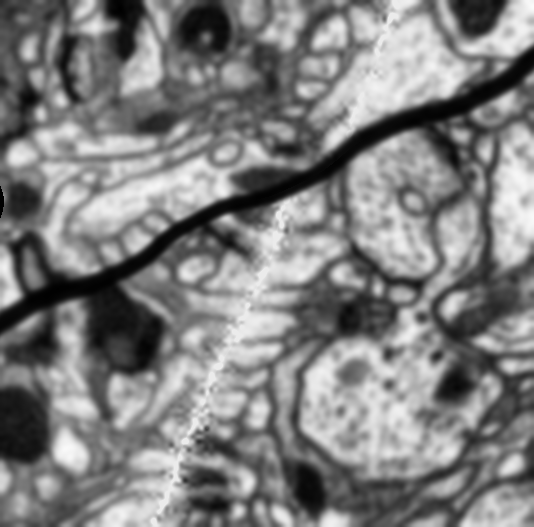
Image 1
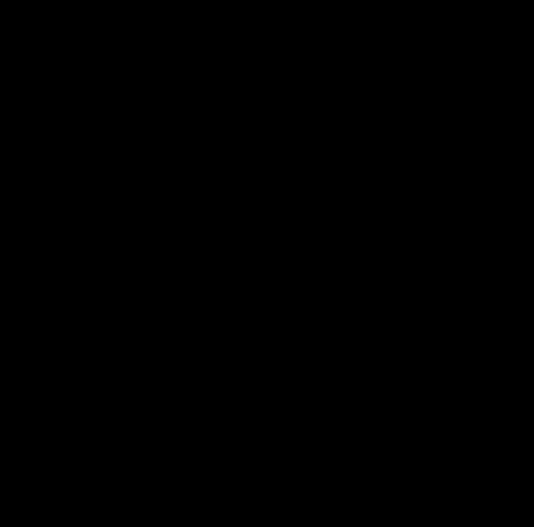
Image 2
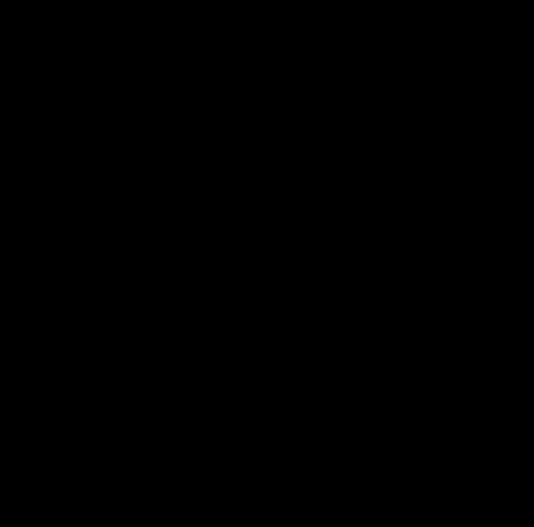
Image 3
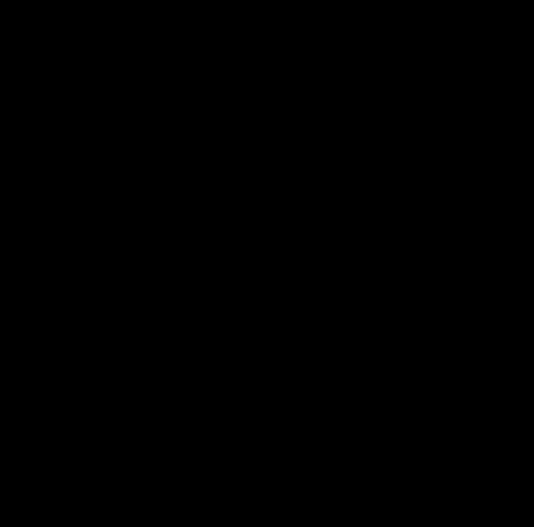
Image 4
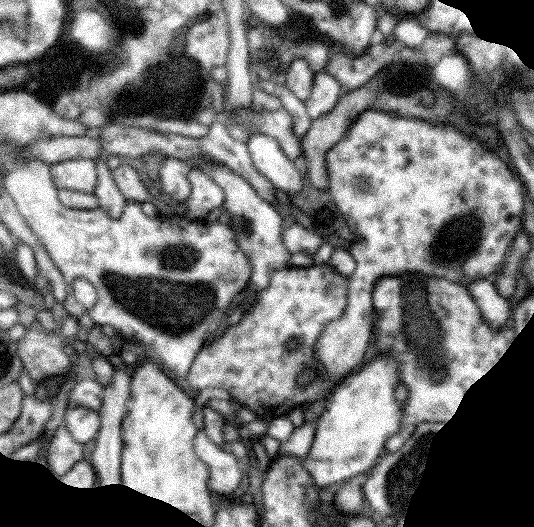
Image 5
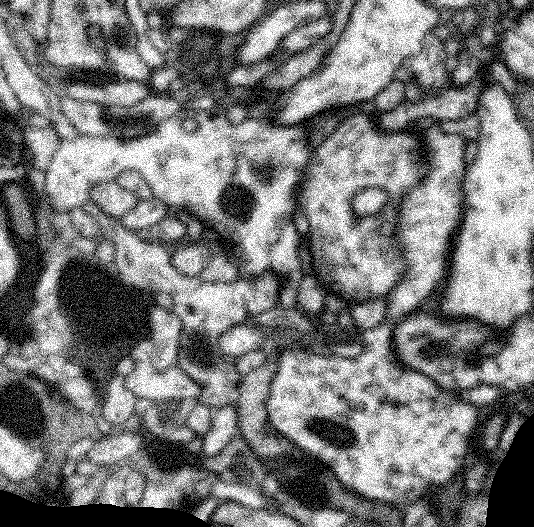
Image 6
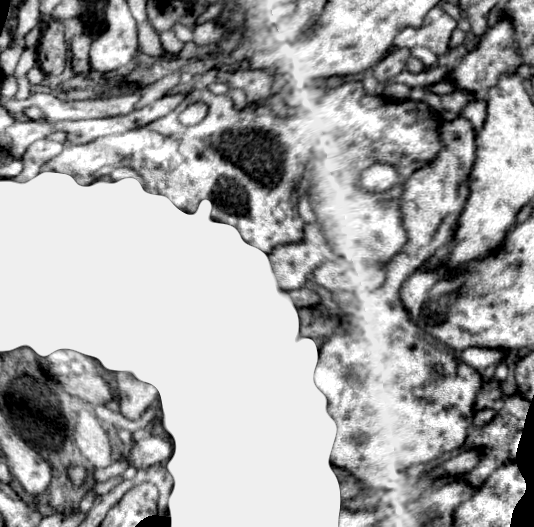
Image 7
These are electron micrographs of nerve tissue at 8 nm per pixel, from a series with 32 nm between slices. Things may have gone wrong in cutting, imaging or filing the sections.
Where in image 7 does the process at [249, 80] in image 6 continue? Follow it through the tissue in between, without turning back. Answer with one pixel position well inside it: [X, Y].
[268, 57]

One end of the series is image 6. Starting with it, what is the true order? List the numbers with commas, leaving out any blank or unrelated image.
6, 7, 1, 5

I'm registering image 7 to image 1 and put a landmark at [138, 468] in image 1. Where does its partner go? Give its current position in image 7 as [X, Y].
[145, 458]

